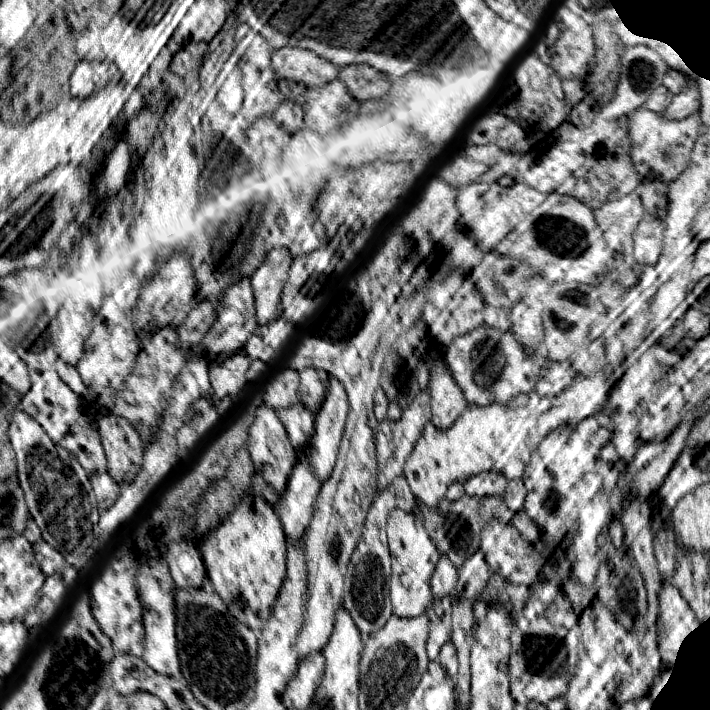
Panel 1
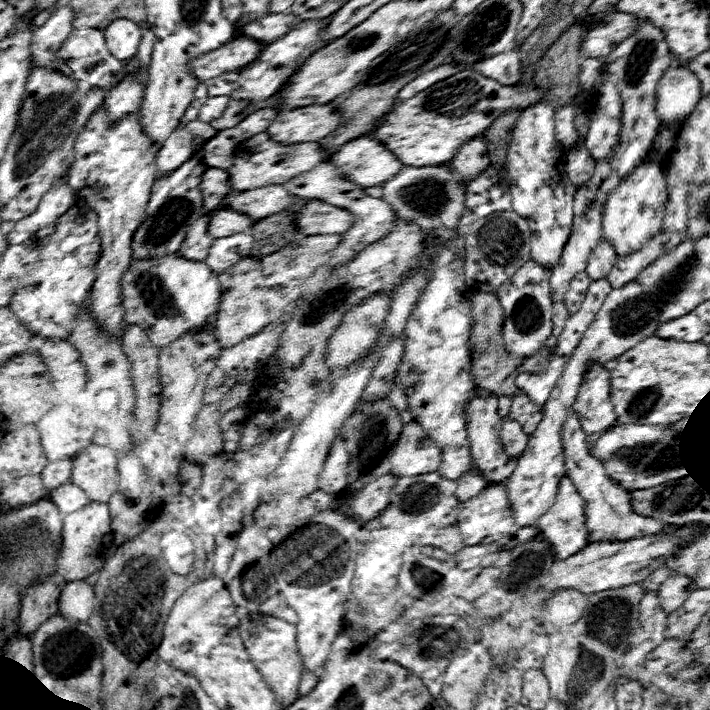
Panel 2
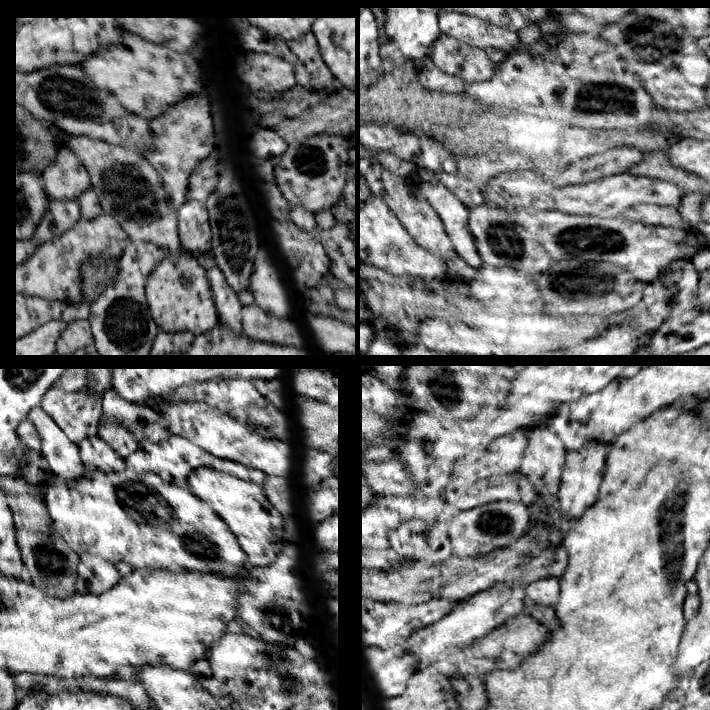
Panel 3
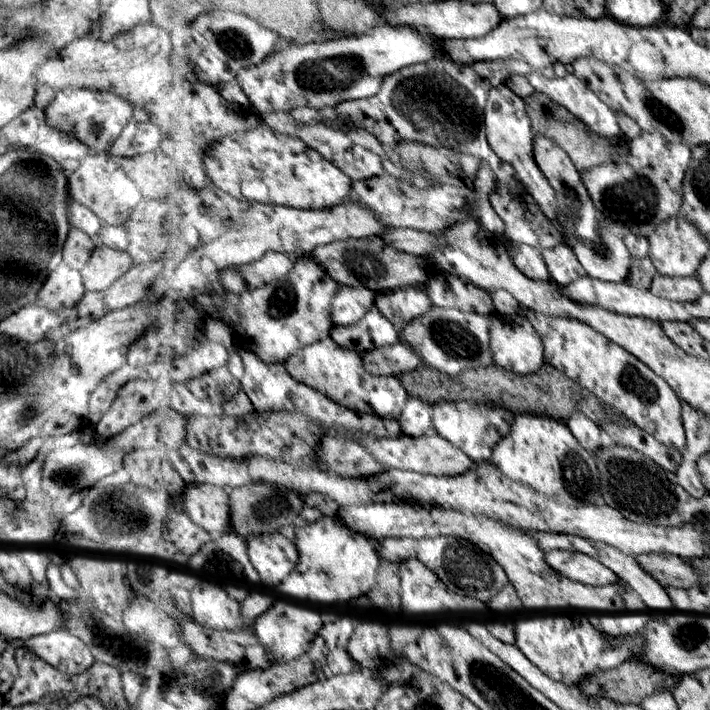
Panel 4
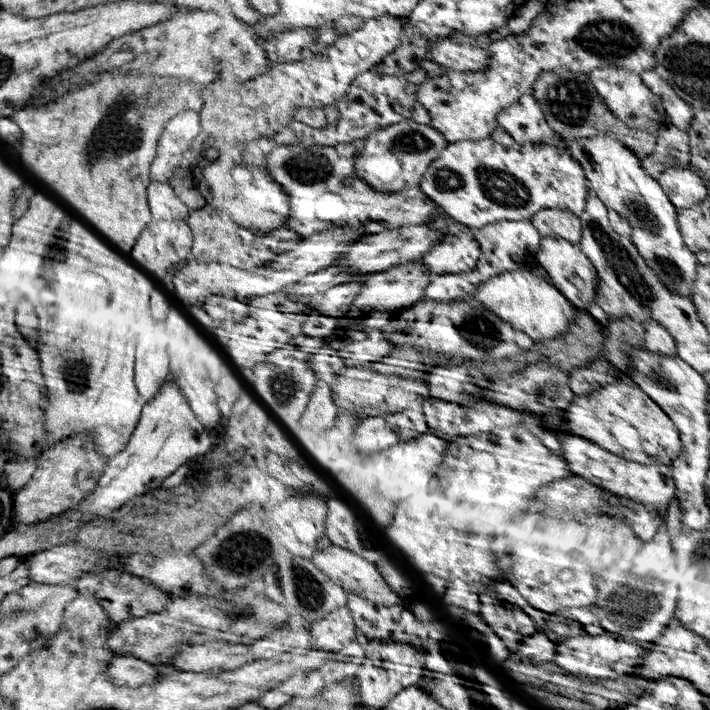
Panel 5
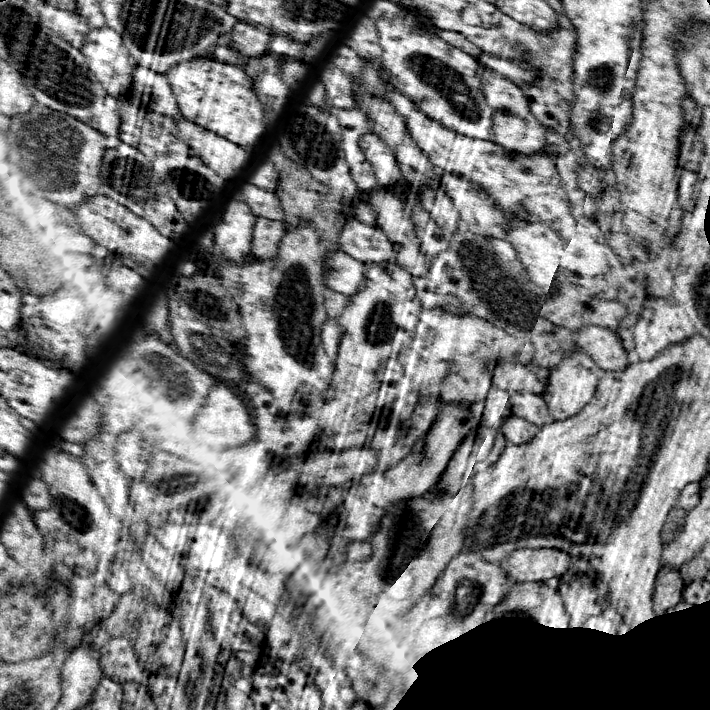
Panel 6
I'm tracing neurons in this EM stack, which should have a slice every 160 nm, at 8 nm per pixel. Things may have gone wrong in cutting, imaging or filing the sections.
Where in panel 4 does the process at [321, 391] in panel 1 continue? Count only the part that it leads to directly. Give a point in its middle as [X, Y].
[270, 388]

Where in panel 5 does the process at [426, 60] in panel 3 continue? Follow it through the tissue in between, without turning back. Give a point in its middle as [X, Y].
[412, 704]

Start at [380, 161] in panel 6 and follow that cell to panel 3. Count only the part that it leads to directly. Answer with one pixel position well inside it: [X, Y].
[237, 500]

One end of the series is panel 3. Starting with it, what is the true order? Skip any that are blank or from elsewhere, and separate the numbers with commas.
3, 5, 6, 1, 4, 2

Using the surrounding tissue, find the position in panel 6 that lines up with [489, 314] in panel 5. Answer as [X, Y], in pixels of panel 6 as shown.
[317, 139]

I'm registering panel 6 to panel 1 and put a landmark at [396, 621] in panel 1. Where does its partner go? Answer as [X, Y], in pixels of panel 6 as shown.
[95, 196]

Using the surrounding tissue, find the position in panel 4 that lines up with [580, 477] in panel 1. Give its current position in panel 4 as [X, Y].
[291, 664]

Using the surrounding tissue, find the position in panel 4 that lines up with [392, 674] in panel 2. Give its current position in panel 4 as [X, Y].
[30, 583]

